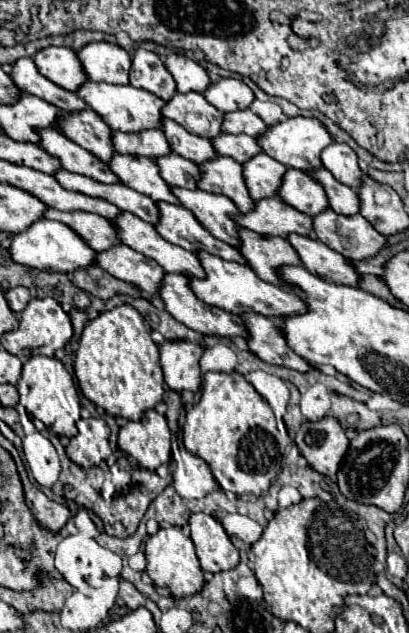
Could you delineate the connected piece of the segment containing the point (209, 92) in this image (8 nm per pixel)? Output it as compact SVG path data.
M221 77L219 81L213 81L203 91L203 97L221 113L247 109L249 103L255 99L253 91L243 81L233 77Z

